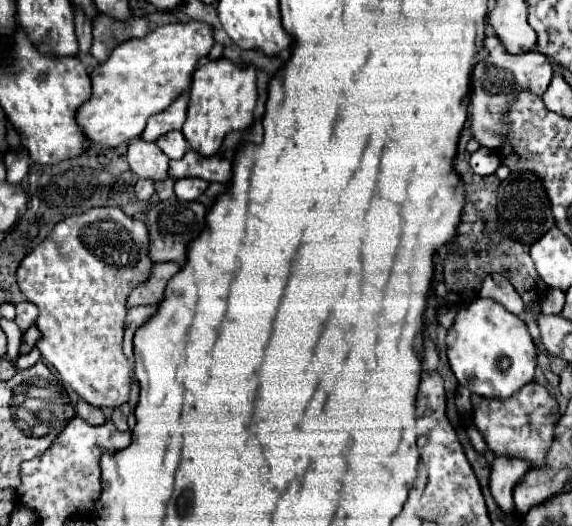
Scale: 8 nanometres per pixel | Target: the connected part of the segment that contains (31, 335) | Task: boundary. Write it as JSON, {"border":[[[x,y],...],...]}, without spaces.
{"border":[[[31,326],[31,328],[23,334],[23,338],[21,338],[21,348],[19,348],[19,352],[21,352],[21,354],[27,354],[27,352],[35,346],[35,340],[37,340],[39,336],[41,336],[41,334],[39,334],[37,326]]]}

